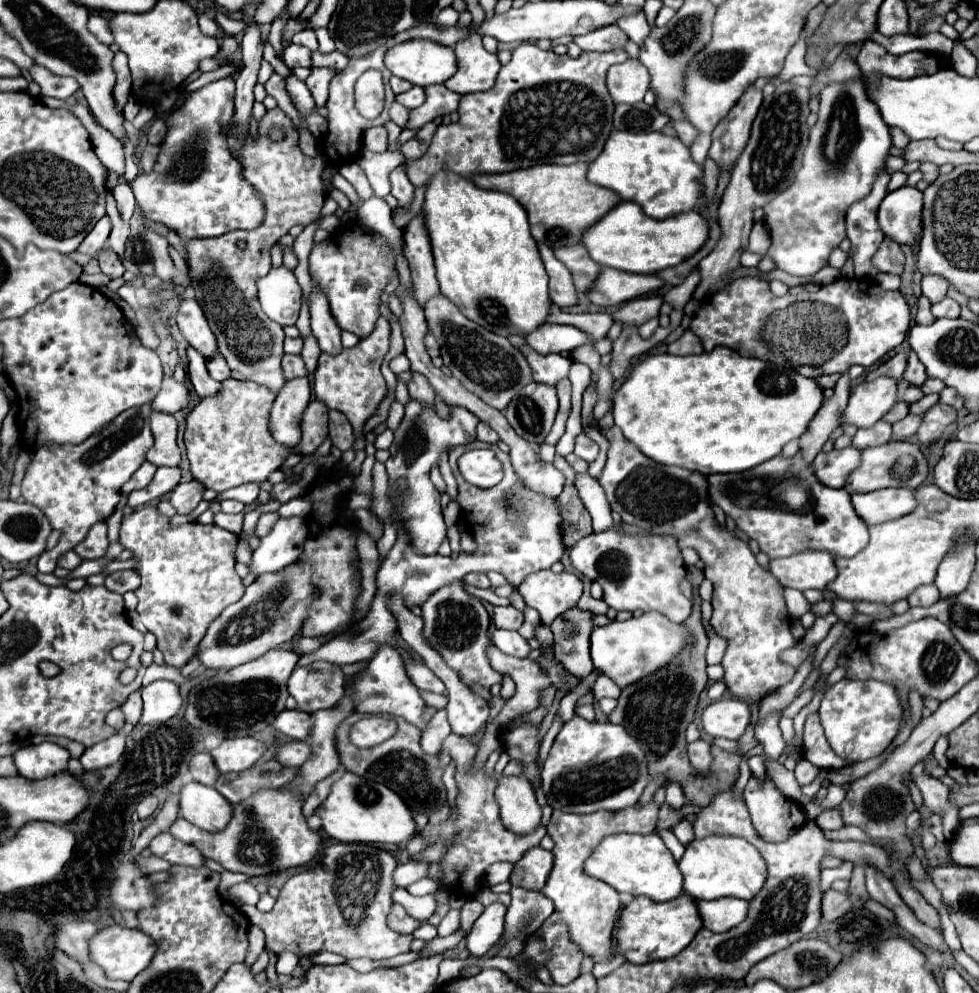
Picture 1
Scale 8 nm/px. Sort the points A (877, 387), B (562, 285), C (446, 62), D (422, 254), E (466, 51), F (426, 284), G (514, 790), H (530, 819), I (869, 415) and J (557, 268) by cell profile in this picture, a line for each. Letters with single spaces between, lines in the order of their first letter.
A I
B J
C
D F
E
G H

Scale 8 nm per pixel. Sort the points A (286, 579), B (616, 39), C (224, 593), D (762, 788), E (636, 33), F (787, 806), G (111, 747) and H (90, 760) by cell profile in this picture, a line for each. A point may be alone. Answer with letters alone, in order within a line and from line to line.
A
B
C
D F
E
G H

